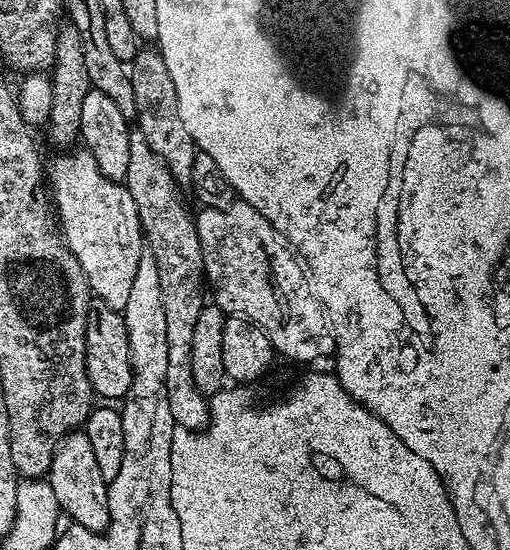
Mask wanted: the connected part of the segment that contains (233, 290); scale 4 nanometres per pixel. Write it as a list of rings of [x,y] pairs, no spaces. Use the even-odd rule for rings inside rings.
[[[237,201],[226,205],[226,209],[210,209],[200,207],[195,212],[196,232],[202,245],[202,261],[204,274],[210,295],[214,298],[215,306],[224,310],[225,316],[237,315],[262,329],[266,337],[270,337],[272,348],[277,356],[285,355],[296,363],[312,363],[315,359],[324,359],[336,350],[336,342],[328,319],[324,316],[324,308],[314,294],[313,284],[306,274],[299,258],[291,247],[276,232],[274,225],[258,213],[251,205]]]

